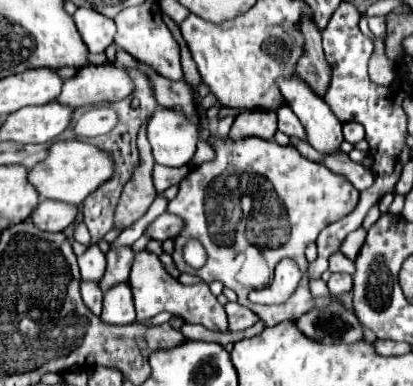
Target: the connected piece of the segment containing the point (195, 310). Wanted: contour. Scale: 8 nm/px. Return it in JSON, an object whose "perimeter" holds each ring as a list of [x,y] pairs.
{"perimeter":[[[147,249],[137,253],[133,267],[131,267],[129,283],[131,283],[131,289],[133,289],[137,321],[145,321],[145,319],[155,317],[161,311],[169,311],[171,315],[181,317],[187,323],[199,323],[199,325],[203,325],[211,331],[225,331],[227,329],[225,307],[213,297],[213,293],[209,291],[209,285],[205,285],[205,283],[201,283],[201,285],[181,285],[179,279],[171,277],[165,271],[159,257],[155,253],[149,253]]]}

